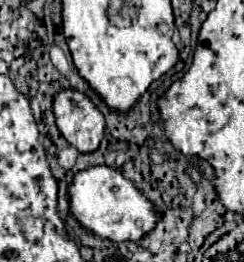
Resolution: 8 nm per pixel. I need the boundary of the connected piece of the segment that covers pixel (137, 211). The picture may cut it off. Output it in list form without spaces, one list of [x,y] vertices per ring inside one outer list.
[[[92,166],[88,170],[76,172],[68,186],[68,198],[72,216],[96,236],[112,242],[140,240],[158,222],[154,204],[148,202],[130,180],[110,166]]]

